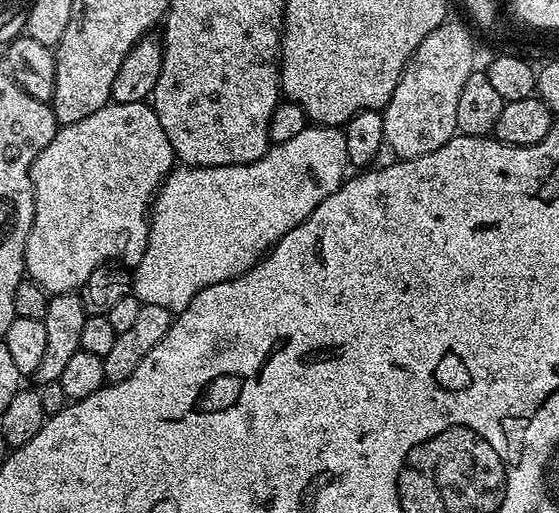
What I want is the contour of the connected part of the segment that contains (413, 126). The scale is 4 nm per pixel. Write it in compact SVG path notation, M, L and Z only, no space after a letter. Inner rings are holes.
M446 21L439 25L415 49L415 53L407 61L403 73L399 77L399 85L395 85L395 93L391 93L391 101L383 108L383 133L385 147L393 150L398 160L423 157L423 153L435 153L439 145L447 145L447 141L458 134L455 121L455 108L459 105L459 92L467 77L475 69L473 63L473 35L461 23Z

